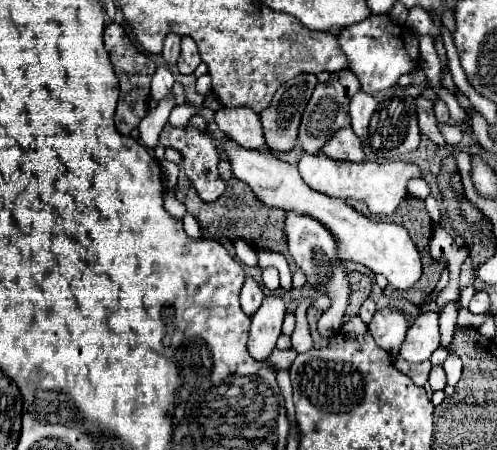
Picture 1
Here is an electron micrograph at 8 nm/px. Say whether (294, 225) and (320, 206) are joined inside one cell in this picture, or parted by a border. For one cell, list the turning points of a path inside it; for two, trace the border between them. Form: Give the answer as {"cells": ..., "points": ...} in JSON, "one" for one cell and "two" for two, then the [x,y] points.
{"cells":"two","points":[[285,212],[296,211],[296,213],[310,214],[314,219],[321,221],[330,230],[330,233],[333,233],[334,237],[337,238],[342,258]]}

